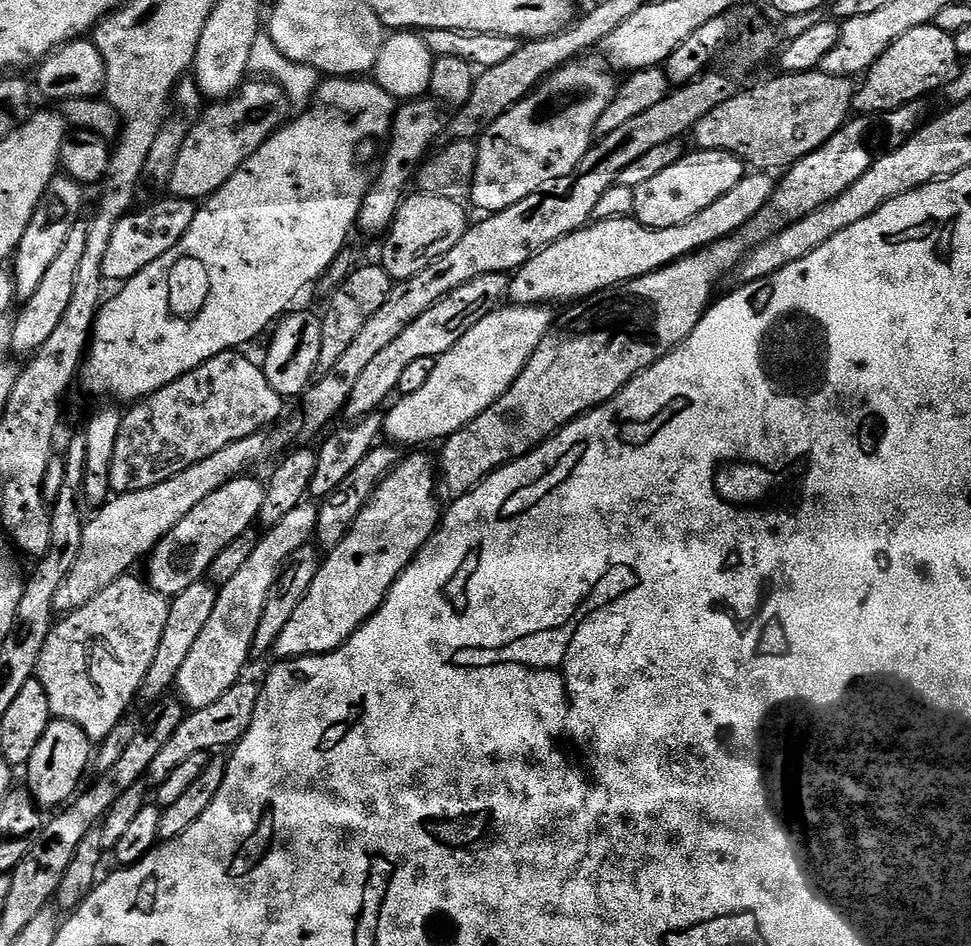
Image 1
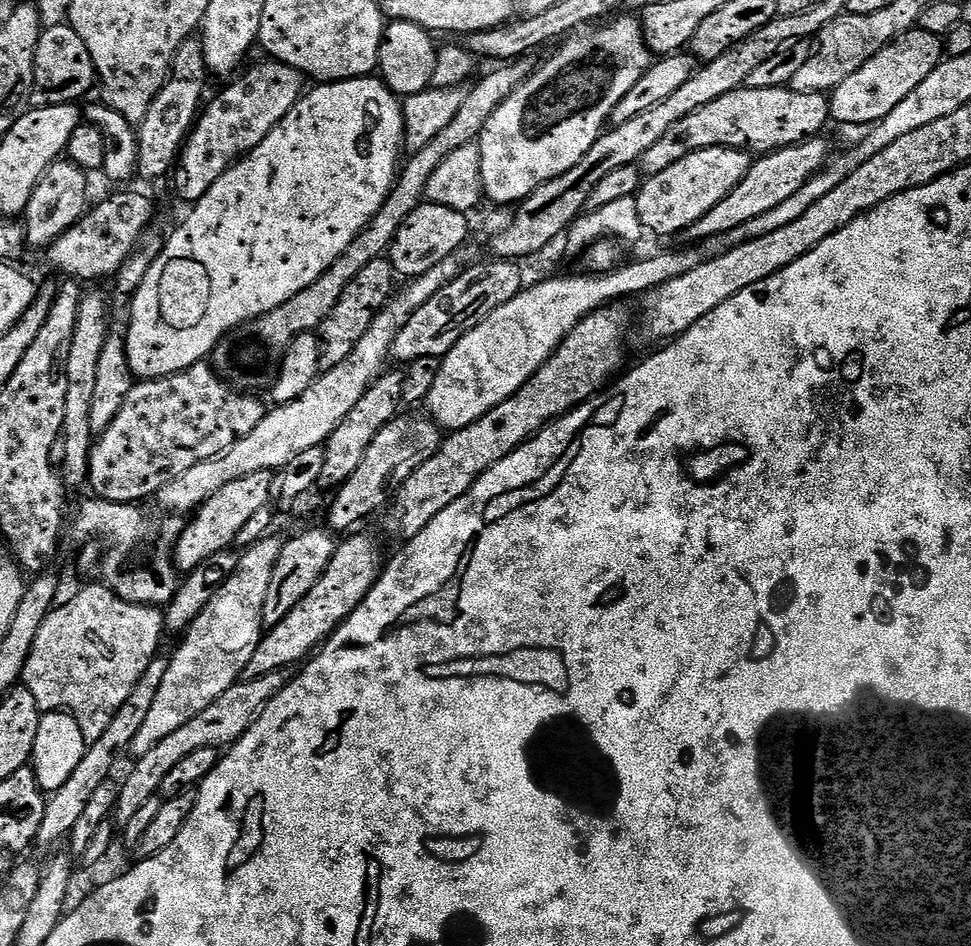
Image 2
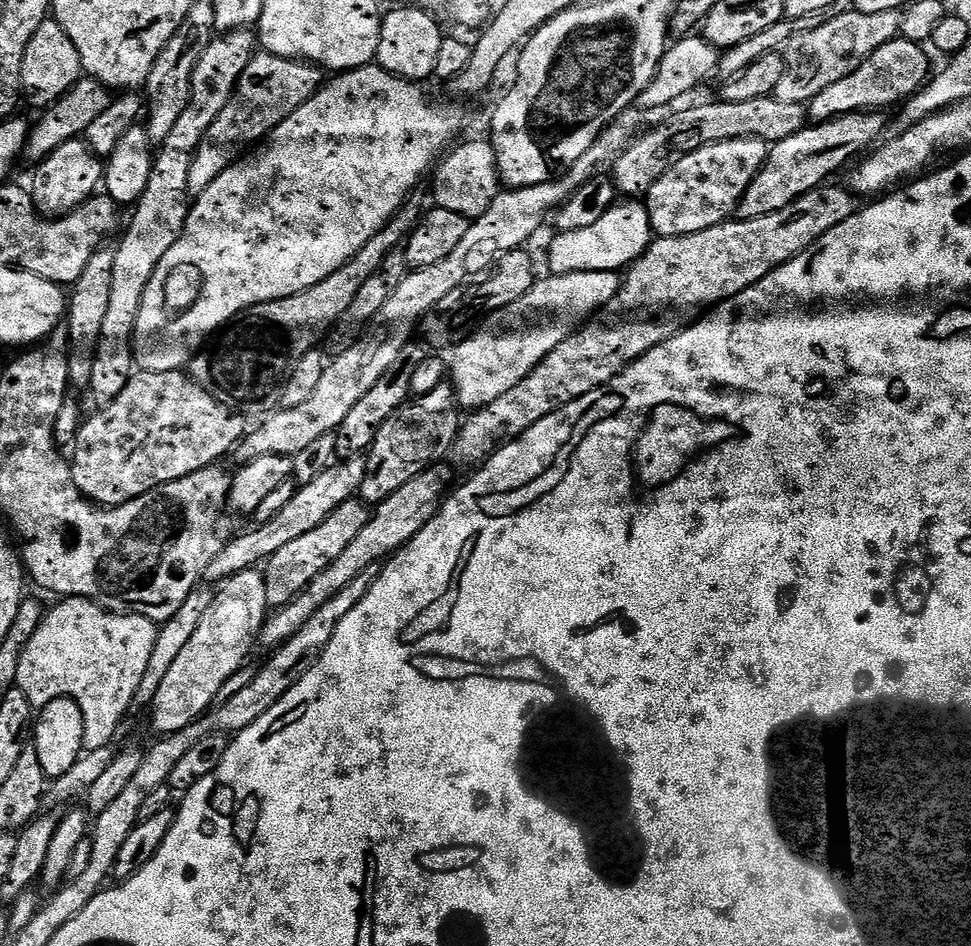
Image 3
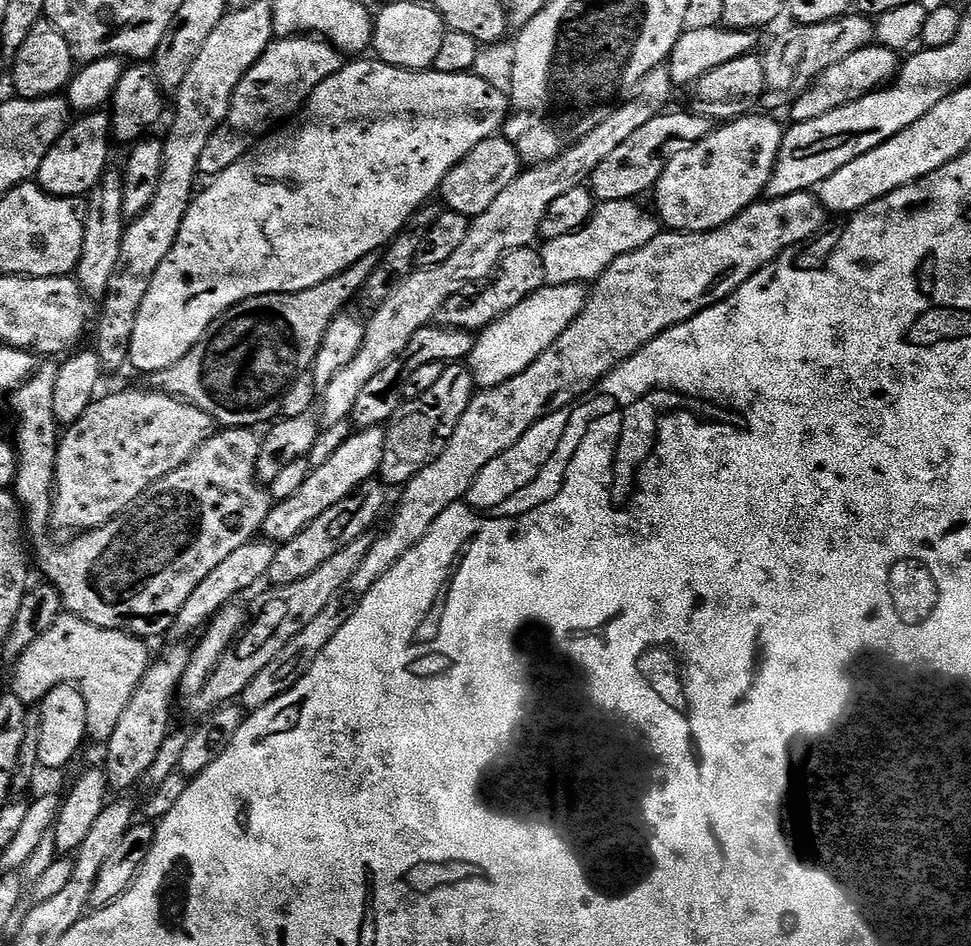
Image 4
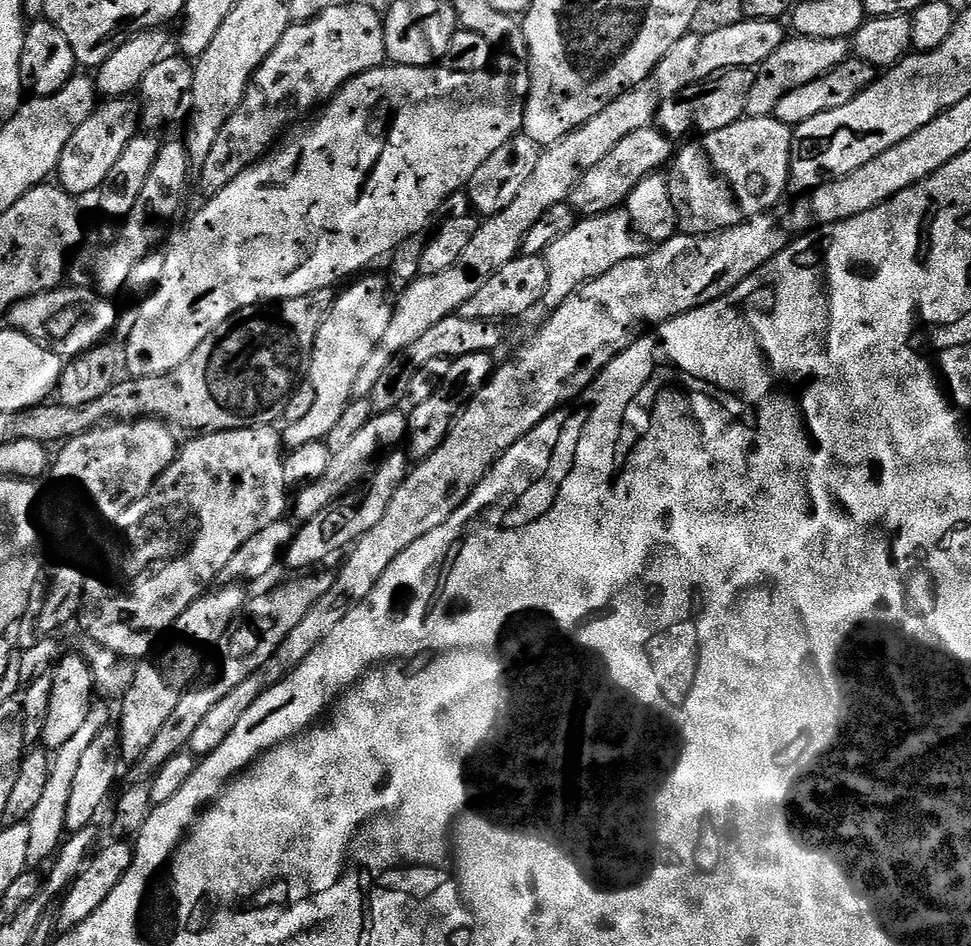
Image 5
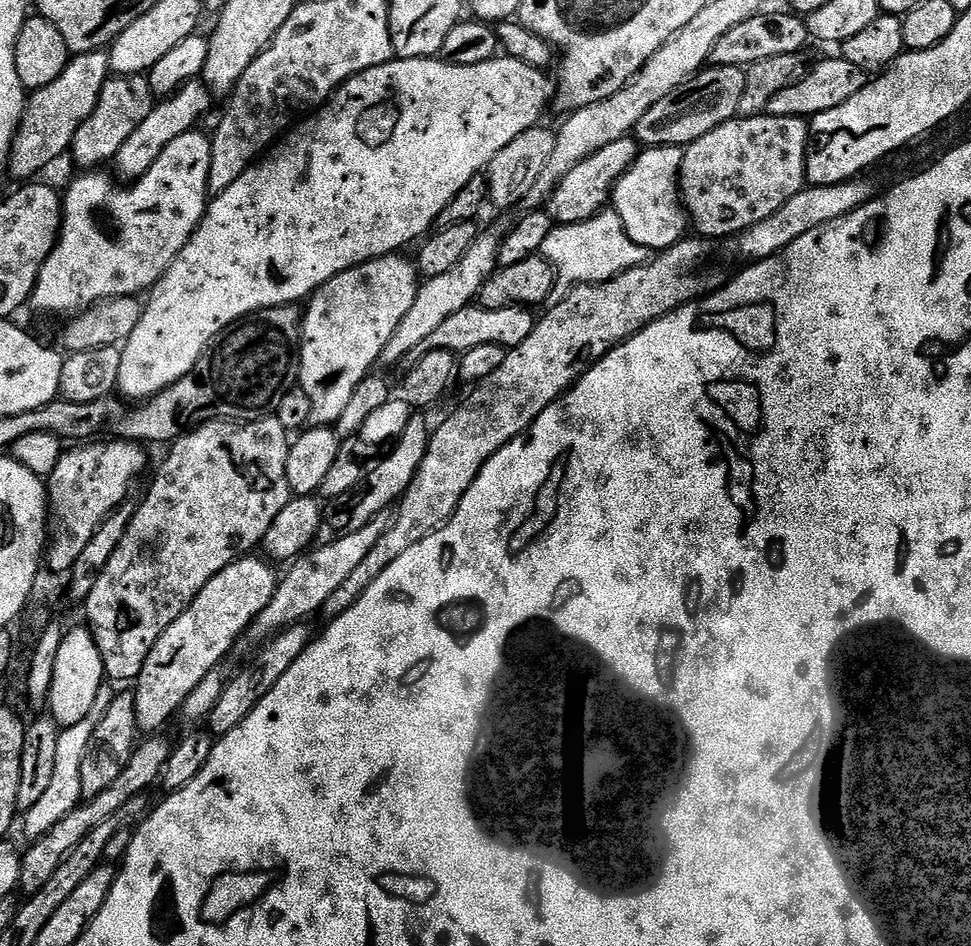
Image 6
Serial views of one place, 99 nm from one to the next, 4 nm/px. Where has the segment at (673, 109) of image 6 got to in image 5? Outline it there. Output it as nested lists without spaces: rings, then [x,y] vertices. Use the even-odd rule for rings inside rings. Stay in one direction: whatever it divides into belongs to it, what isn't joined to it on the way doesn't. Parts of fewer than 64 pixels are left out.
[[[727,68],[693,79],[672,96],[667,96],[660,104],[654,121],[655,127],[661,132],[667,132],[673,138],[679,138],[687,132],[703,134],[722,130],[734,122],[743,120],[753,75],[753,69],[750,68]]]

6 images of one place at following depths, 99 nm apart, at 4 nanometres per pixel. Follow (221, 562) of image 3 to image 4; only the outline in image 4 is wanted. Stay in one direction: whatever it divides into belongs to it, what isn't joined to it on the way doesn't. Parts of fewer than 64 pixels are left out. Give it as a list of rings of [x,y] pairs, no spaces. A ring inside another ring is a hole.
[[[383,427],[353,431],[352,436],[346,438],[338,450],[334,450],[327,462],[322,462],[322,466],[309,471],[306,482],[302,482],[302,487],[293,496],[273,503],[270,514],[266,514],[263,535],[277,546],[290,542],[290,538],[295,538],[301,530],[306,530],[306,526],[310,526],[318,514],[326,514],[334,502],[342,502],[350,493],[358,490],[358,486],[373,479],[380,471],[383,449]]]

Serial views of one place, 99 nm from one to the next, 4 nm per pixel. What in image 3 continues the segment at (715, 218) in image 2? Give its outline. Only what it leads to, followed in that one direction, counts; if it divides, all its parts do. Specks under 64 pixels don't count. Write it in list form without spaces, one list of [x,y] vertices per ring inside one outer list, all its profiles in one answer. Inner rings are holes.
[[[865,110],[863,112],[847,112],[844,116],[837,116],[834,120],[813,123],[806,126],[798,134],[790,134],[790,138],[780,140],[771,145],[768,150],[766,162],[758,170],[754,182],[746,186],[746,192],[736,206],[735,215],[741,220],[750,218],[762,218],[762,214],[774,214],[774,210],[782,210],[790,206],[799,196],[805,196],[810,190],[821,187],[825,182],[831,181],[832,176],[848,159],[854,157],[858,152],[863,153],[878,136],[883,135],[886,128],[886,120],[876,110]]]

